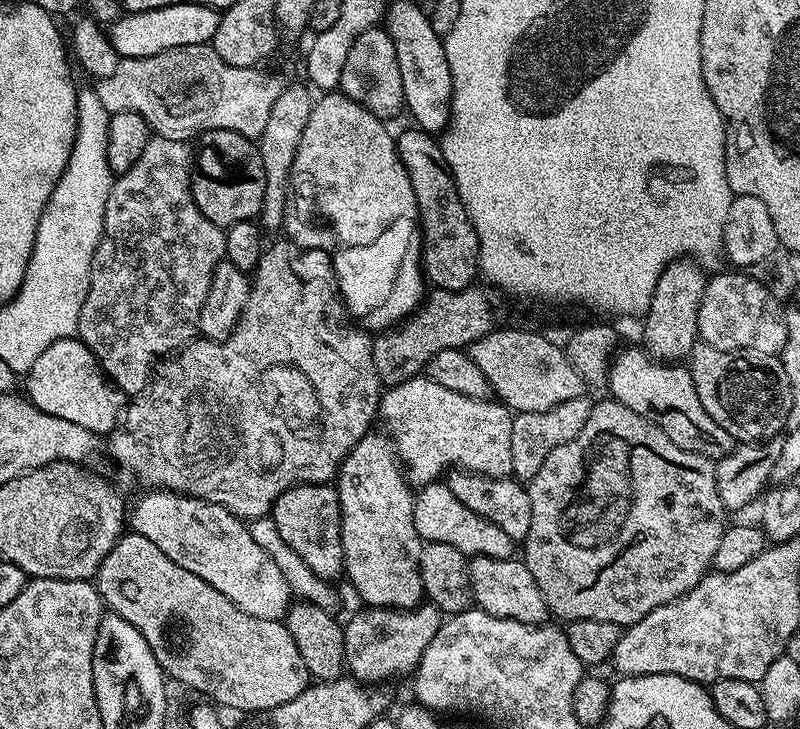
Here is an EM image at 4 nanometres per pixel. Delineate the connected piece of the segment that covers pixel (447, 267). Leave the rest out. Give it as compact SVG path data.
M409 126L401 136L395 137L395 141L398 158L402 162L402 166L406 166L406 174L410 174L410 186L414 186L418 227L422 237L422 271L427 283L433 289L462 290L473 287L475 280L472 279L478 276L480 267L478 234L466 214L464 203L458 194L452 173L448 170L446 158L440 149L439 139L433 133L424 132L415 126Z

